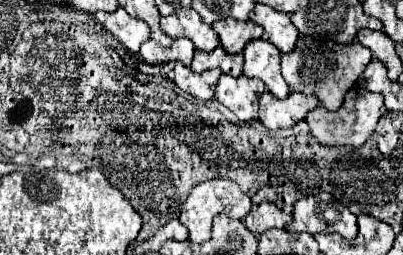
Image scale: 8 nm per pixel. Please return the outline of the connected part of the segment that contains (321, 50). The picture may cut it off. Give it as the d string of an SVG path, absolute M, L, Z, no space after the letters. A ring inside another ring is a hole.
M302 36L292 52L282 54L282 76L294 92L316 96L326 110L338 110L342 106L344 94L352 88L352 84L358 80L358 76L370 62L370 56L372 52L358 42L338 44Z

